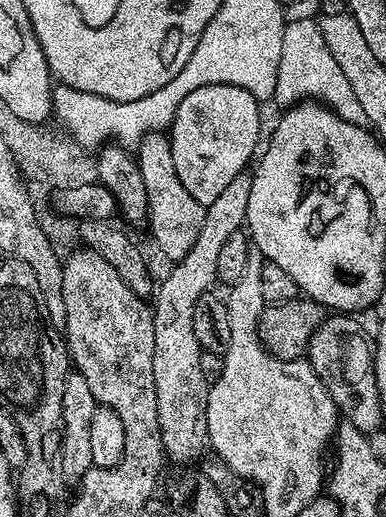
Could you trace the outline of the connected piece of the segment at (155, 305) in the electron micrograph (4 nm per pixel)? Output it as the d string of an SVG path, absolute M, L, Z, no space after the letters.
M249 173L235 177L235 181L231 181L223 193L219 193L216 201L207 204L203 229L199 231L195 245L188 255L170 266L173 268L169 276L162 283L160 280L155 287L155 298L151 303L155 325L155 401L159 405L159 429L170 464L196 464L207 451L207 397L211 383L203 373L202 350L199 337L195 337L195 305L199 297L203 297L203 293L214 286L212 283L218 282L217 266L221 247L231 233L245 227L247 197L251 197L252 180L252 174Z

